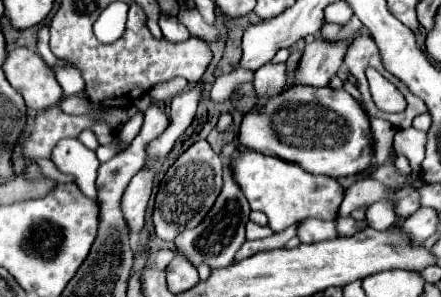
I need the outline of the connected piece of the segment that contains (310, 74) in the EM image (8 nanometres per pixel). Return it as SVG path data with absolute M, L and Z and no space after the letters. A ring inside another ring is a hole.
M357 30L347 40L325 40L317 36L311 44L305 46L303 58L295 72L295 84L309 84L309 86L329 86L329 80L337 74L347 46L351 40L363 36L363 30Z

